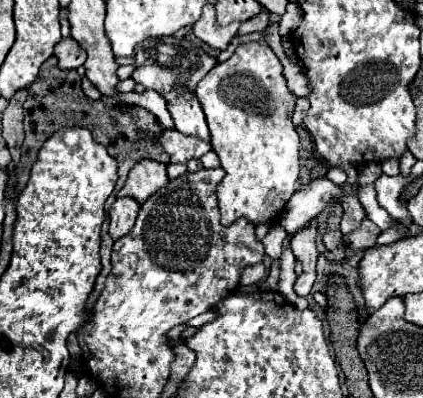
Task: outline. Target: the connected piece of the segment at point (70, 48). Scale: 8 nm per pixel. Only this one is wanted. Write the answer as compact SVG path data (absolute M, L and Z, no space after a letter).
M70 37L70 39L62 39L56 49L54 49L54 55L58 57L58 67L60 69L78 69L84 65L86 61L86 53L84 49Z

